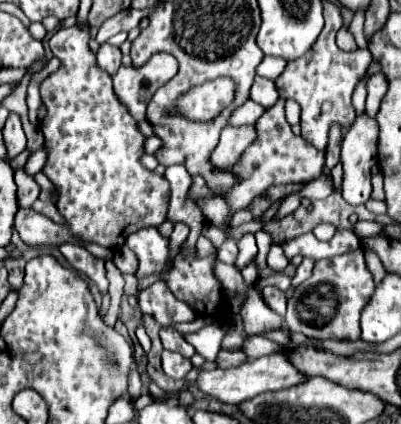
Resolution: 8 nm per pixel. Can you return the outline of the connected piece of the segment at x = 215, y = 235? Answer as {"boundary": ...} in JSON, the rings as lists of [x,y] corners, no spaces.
{"boundary":[[[206,223],[203,226],[202,234],[207,237],[216,249],[219,249],[225,242],[227,236],[219,228]]]}

